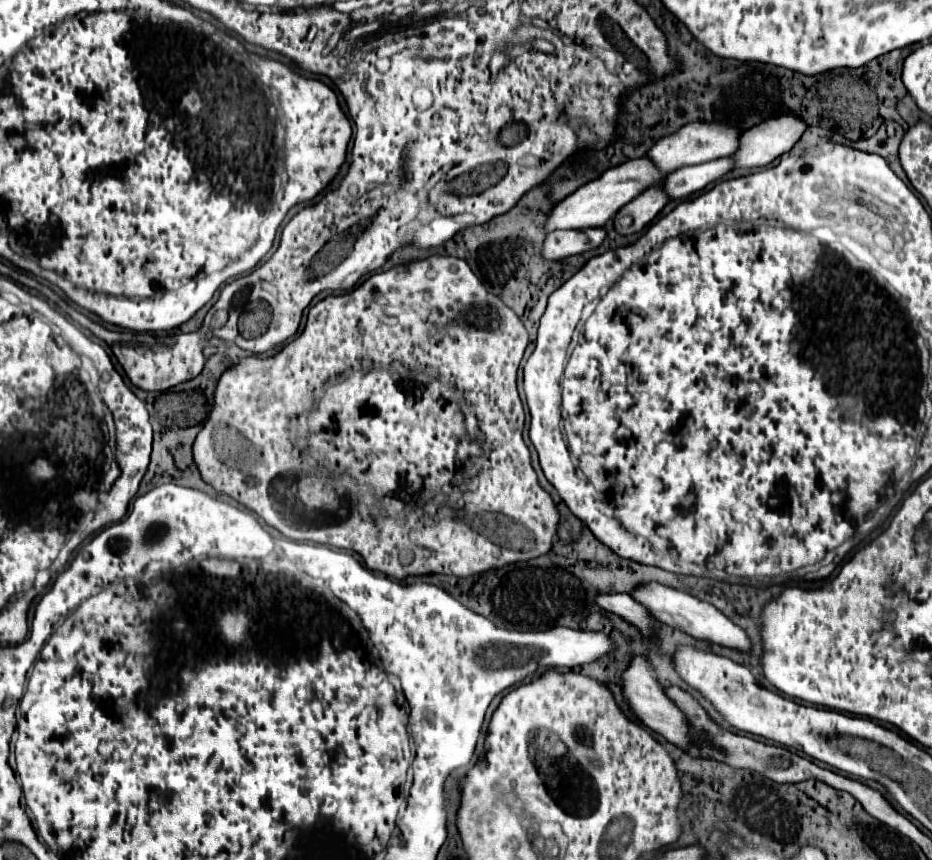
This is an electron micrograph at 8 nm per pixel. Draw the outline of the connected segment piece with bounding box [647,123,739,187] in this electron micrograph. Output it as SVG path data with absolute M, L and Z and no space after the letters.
M691 123L681 127L679 131L661 137L649 151L647 151L647 159L653 161L653 165L661 171L661 179L653 183L653 187L661 187L665 177L685 165L699 165L699 163L707 163L713 159L721 159L727 157L731 153L735 153L735 149L739 147L739 131L731 129L729 125L703 125L703 123Z

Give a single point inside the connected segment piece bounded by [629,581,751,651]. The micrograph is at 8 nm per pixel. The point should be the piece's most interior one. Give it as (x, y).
(676, 608)

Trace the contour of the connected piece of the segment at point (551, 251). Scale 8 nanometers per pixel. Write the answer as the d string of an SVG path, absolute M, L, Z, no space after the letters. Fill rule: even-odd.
M587 229L587 233L571 233L571 231L549 233L543 241L541 255L547 261L561 261L565 257L599 247L603 237L605 237L603 229Z

